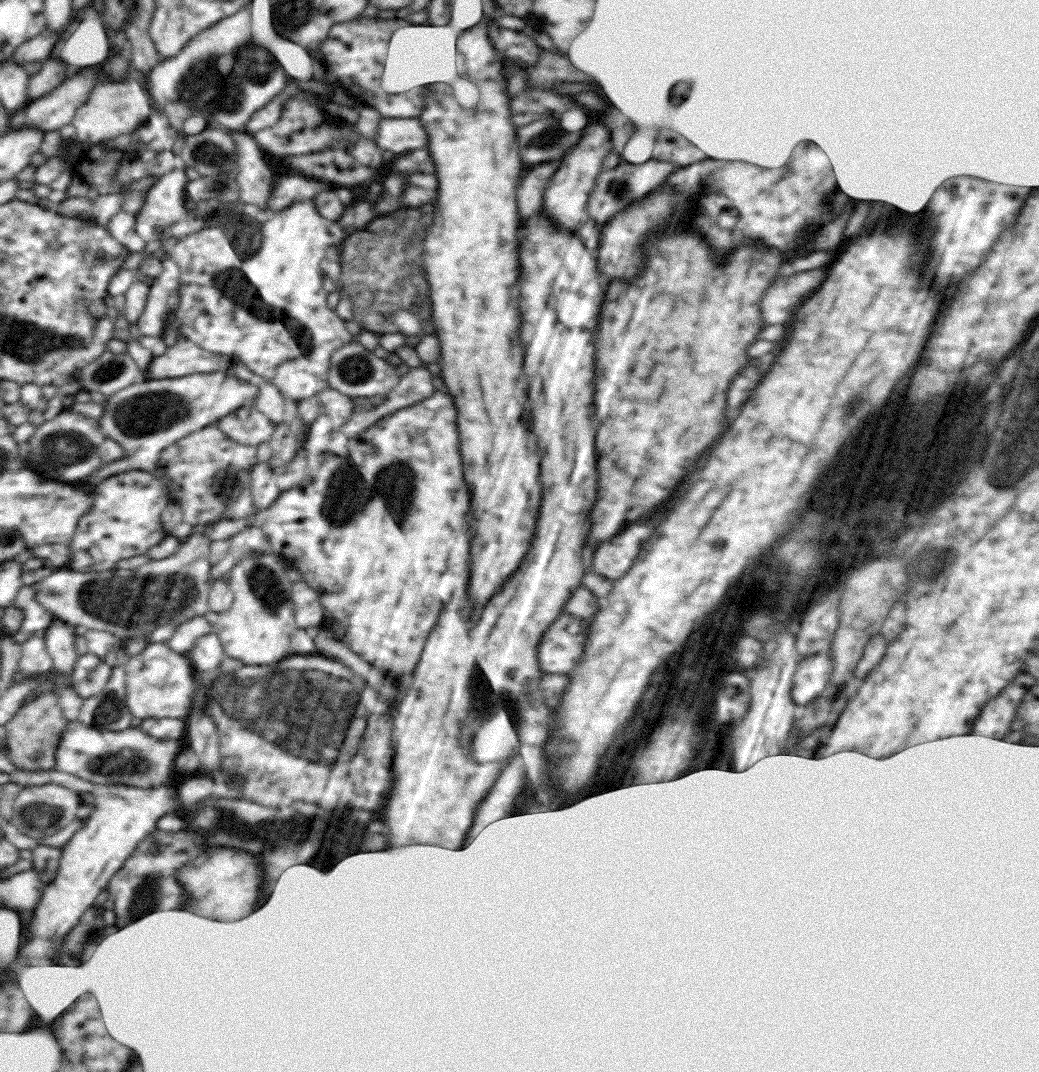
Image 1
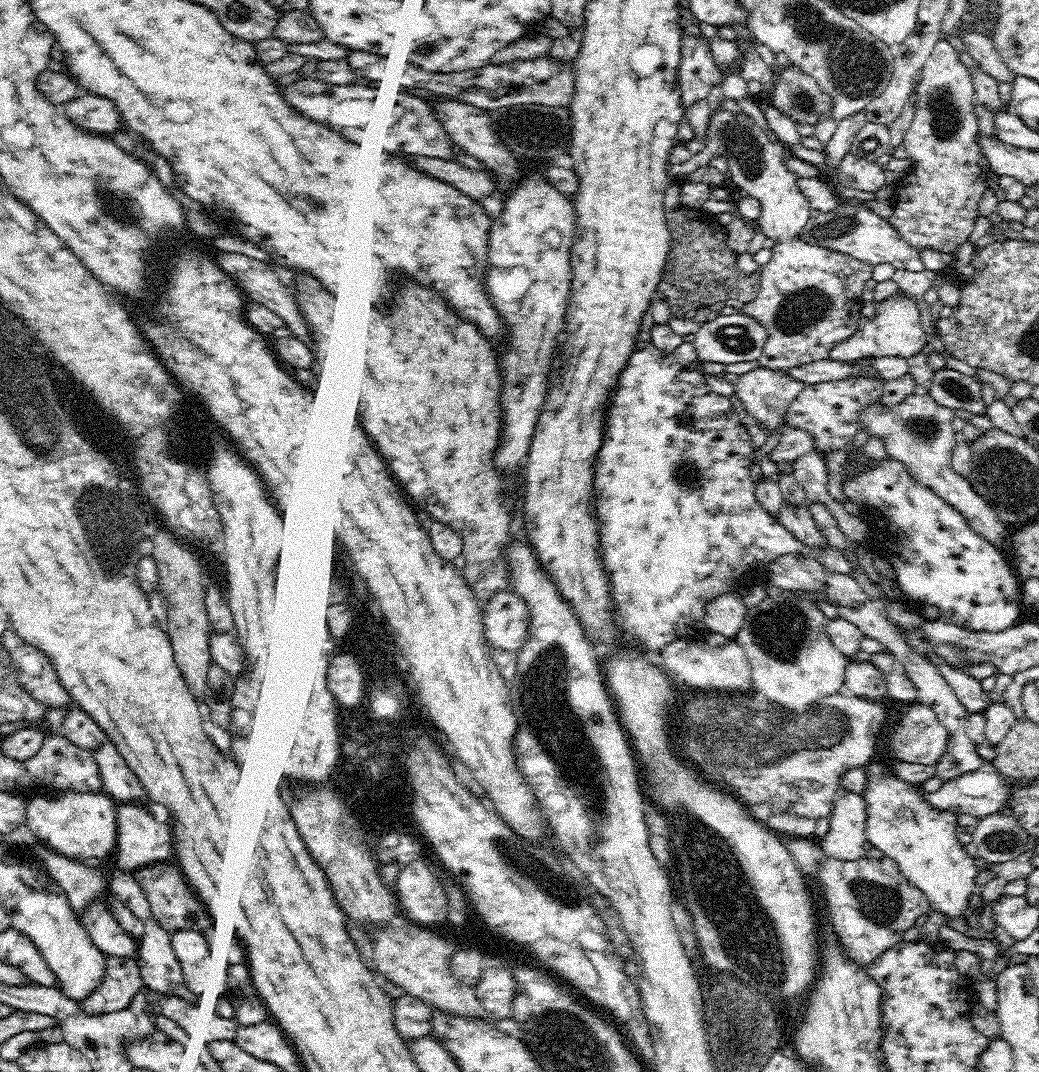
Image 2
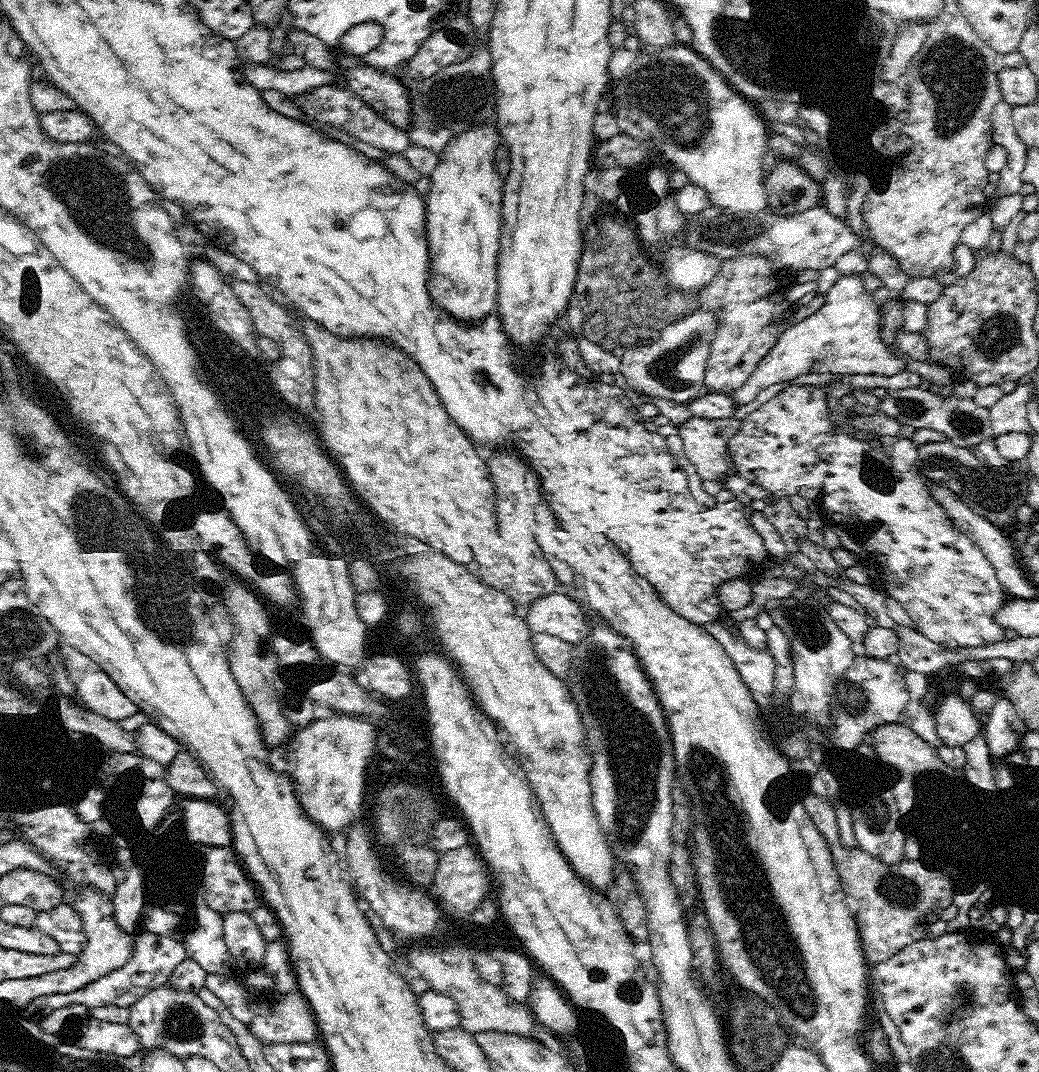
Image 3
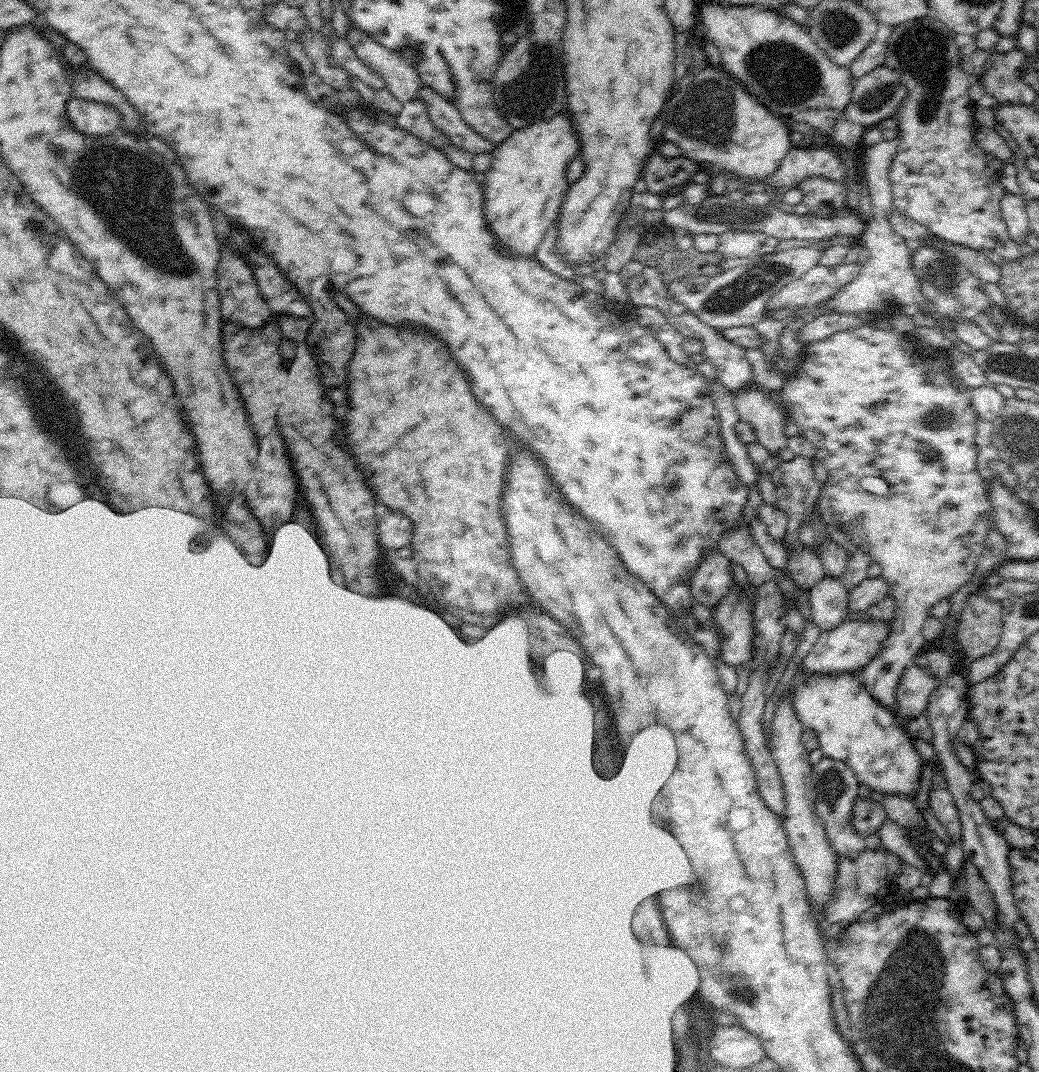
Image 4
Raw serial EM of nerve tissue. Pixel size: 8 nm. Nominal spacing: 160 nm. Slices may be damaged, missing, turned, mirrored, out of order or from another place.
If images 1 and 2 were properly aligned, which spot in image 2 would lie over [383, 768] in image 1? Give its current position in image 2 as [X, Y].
[651, 781]

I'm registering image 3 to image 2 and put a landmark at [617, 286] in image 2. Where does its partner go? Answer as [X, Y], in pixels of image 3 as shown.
[537, 309]

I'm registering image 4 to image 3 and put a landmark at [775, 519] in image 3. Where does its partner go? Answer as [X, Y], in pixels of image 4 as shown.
[779, 479]

